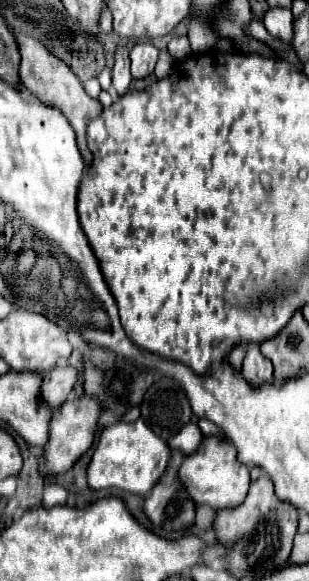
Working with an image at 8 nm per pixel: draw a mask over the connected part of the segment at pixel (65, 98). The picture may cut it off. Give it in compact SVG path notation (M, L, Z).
M16 35L16 43L18 43L18 49L20 49L20 57L22 57L22 63L20 63L22 85L32 95L36 95L40 101L46 101L46 105L54 105L56 109L60 109L66 115L66 119L70 121L70 125L76 131L80 153L82 153L84 161L90 163L92 157L90 157L90 151L86 147L86 125L102 111L102 105L96 99L86 97L82 83L74 77L74 73L70 73L70 67L64 61L60 61L58 57L54 57L52 53L48 53L46 47L40 41L26 37L26 35Z

